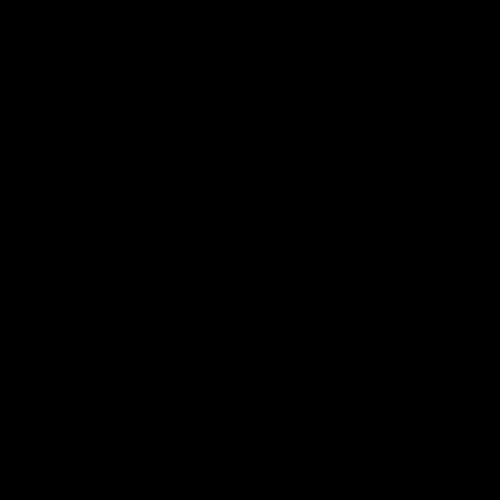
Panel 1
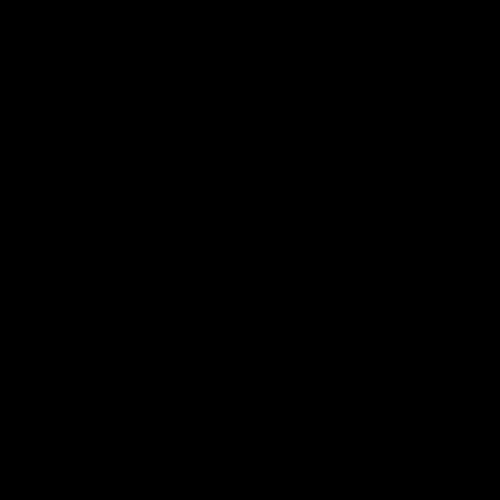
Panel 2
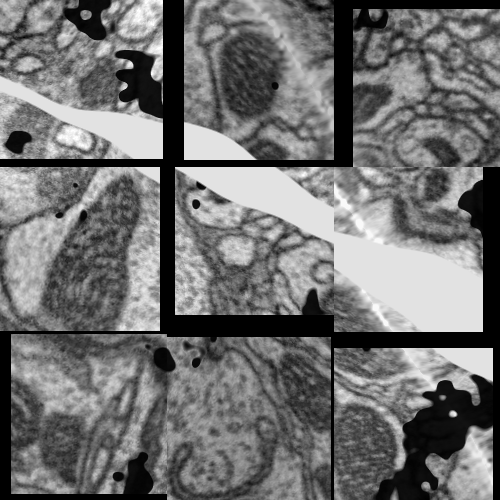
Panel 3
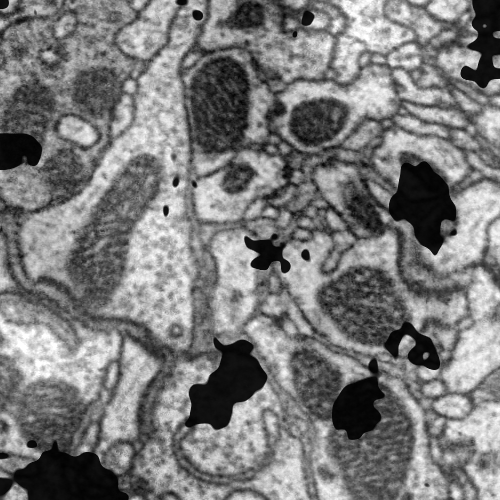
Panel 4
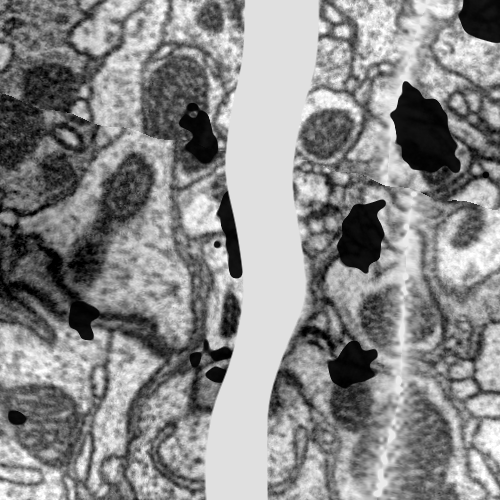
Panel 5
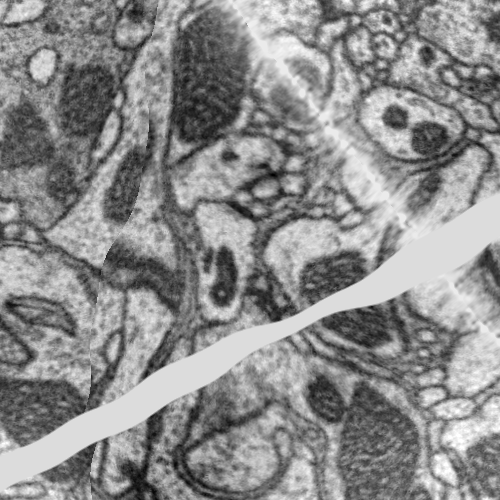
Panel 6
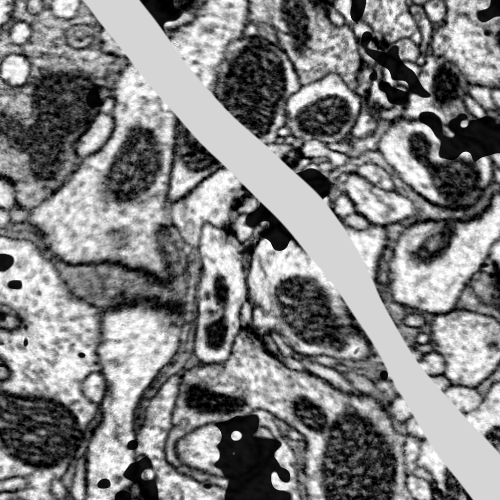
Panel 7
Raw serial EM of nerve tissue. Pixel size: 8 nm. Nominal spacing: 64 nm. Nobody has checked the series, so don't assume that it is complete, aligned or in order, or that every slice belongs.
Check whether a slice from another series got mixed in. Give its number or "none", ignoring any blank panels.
none

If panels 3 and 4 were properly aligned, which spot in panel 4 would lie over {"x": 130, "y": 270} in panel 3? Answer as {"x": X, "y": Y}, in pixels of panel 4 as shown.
{"x": 135, "y": 258}

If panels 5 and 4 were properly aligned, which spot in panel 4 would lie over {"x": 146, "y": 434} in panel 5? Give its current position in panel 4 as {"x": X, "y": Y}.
{"x": 164, "y": 427}

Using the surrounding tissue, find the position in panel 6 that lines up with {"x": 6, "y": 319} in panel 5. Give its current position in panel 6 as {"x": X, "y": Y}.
{"x": 40, "y": 326}

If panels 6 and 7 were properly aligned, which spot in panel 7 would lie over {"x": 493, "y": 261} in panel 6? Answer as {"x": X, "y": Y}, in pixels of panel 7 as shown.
{"x": 498, "y": 266}

